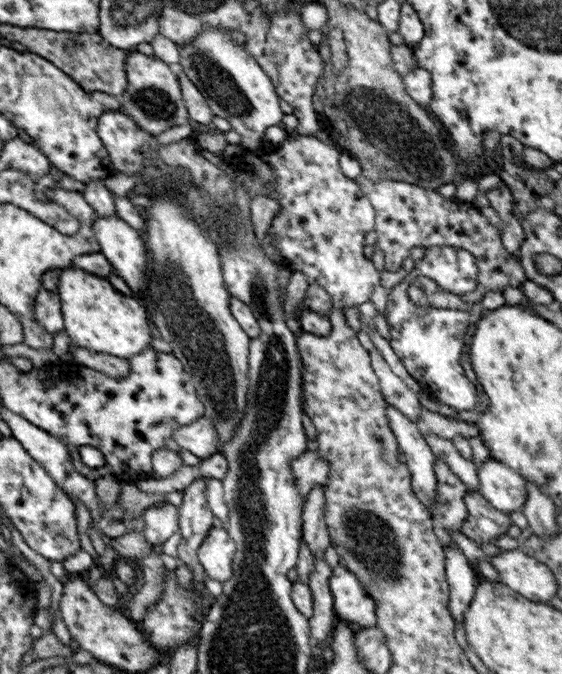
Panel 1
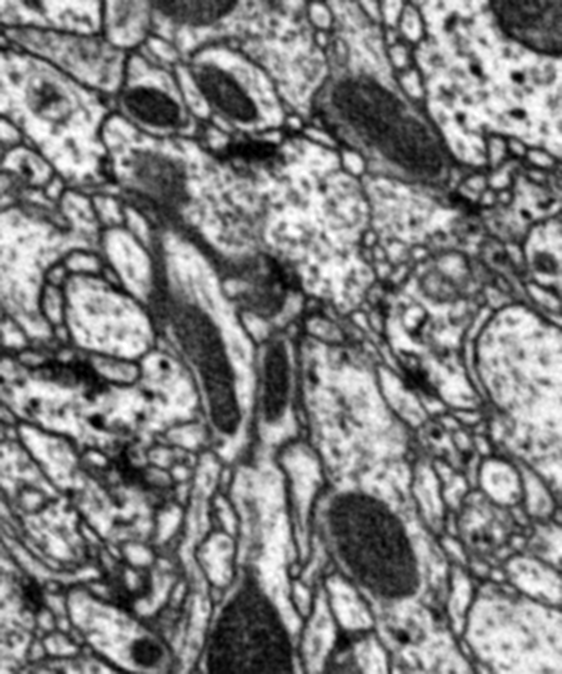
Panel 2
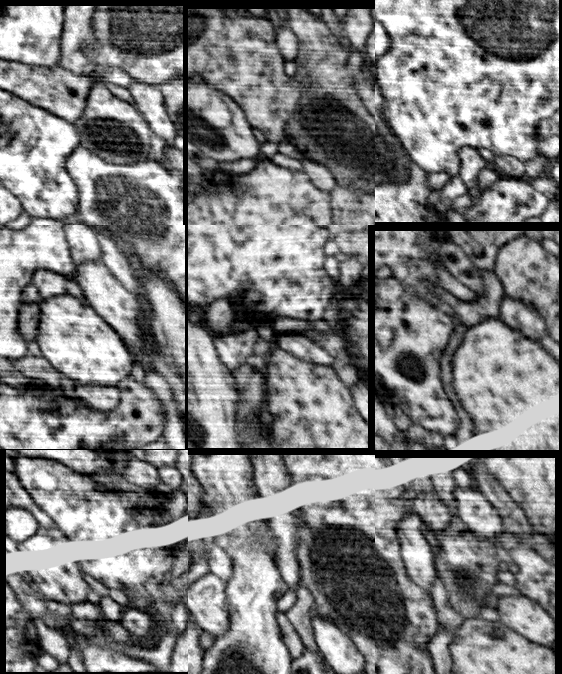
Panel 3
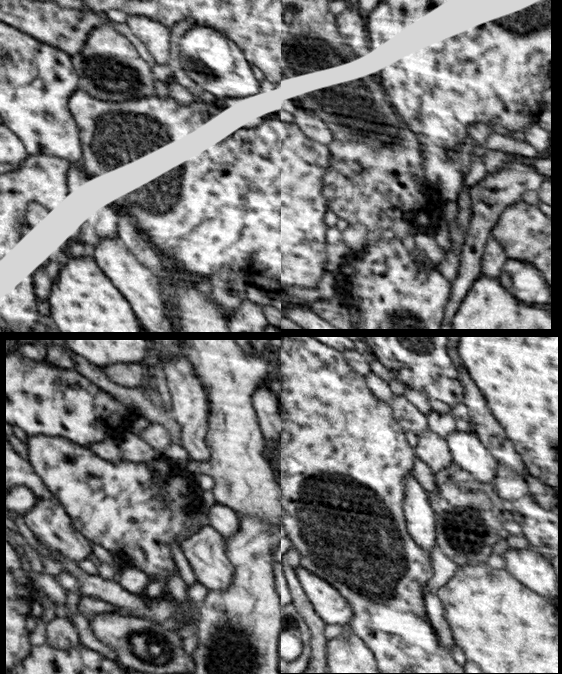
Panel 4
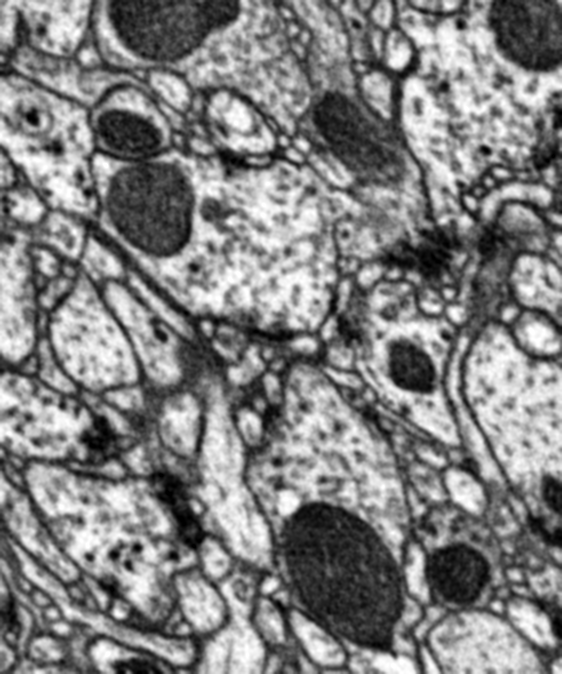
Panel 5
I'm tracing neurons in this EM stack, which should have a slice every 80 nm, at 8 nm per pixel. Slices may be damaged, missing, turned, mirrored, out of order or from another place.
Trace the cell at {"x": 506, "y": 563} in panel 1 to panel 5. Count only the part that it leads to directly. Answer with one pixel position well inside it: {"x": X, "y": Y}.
{"x": 535, "y": 624}

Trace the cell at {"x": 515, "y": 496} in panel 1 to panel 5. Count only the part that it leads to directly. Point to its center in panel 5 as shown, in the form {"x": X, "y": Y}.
{"x": 466, "y": 492}

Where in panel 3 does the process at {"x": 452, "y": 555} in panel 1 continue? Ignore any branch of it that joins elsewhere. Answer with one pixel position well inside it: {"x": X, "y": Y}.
{"x": 438, "y": 649}

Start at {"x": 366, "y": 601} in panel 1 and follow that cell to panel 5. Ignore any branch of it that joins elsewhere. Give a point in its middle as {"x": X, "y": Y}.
{"x": 314, "y": 640}

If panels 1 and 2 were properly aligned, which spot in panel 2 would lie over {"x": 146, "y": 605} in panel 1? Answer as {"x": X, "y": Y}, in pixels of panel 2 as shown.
{"x": 146, "y": 605}

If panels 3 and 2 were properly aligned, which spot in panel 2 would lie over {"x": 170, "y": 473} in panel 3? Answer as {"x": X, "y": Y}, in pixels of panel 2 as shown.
{"x": 184, "y": 455}

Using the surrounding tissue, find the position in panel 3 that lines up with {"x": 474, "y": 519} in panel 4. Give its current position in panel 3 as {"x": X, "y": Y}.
{"x": 477, "y": 572}

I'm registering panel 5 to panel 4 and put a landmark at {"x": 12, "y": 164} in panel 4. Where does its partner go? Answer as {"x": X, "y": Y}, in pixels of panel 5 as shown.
{"x": 28, "y": 216}

